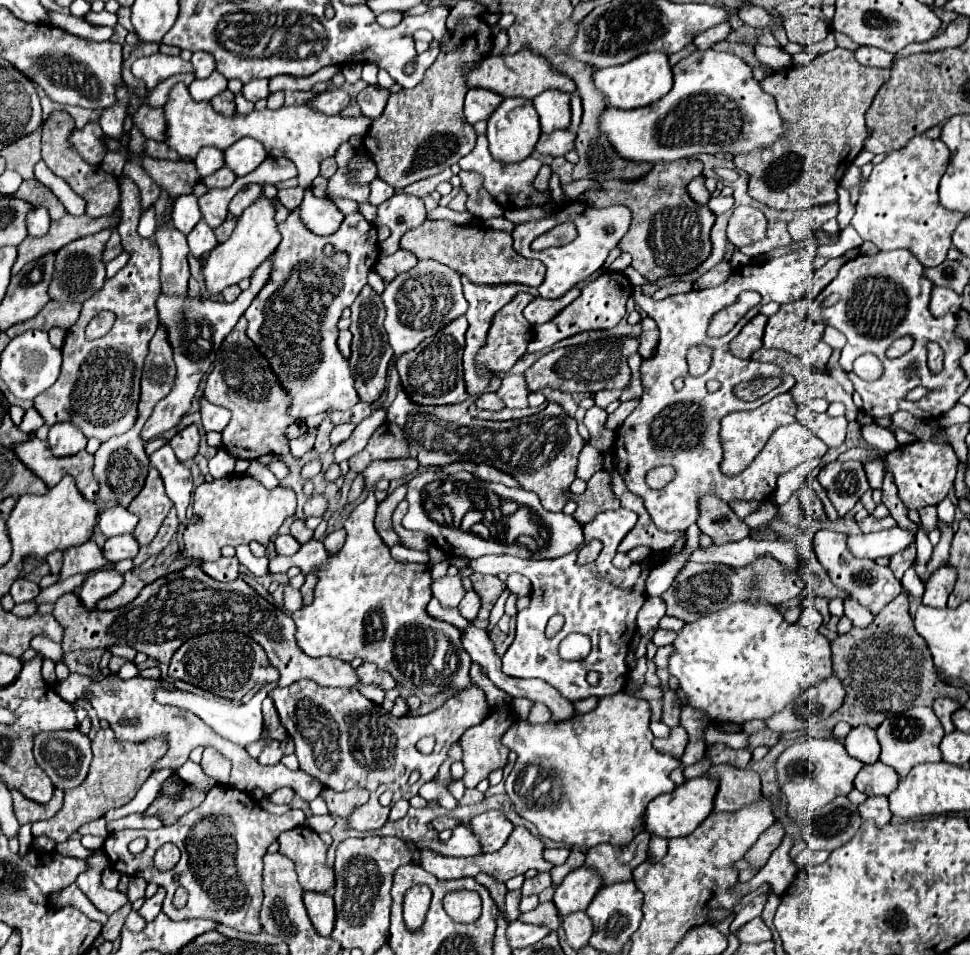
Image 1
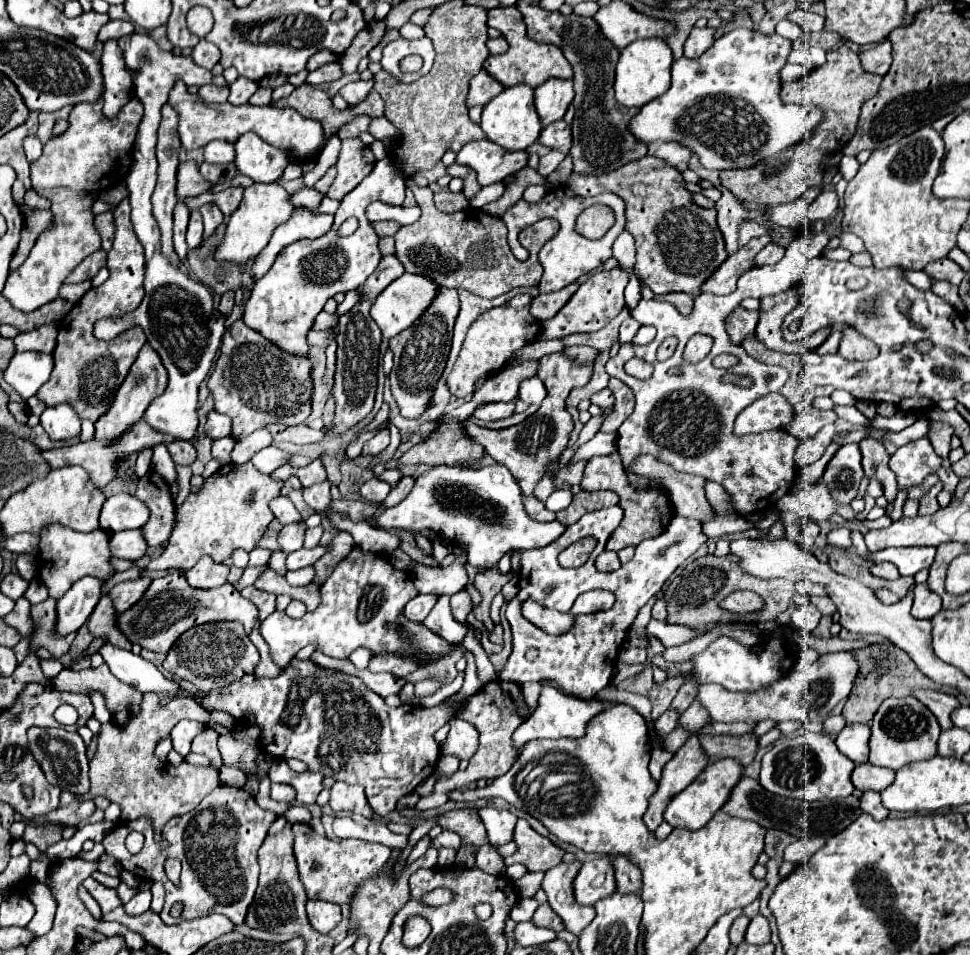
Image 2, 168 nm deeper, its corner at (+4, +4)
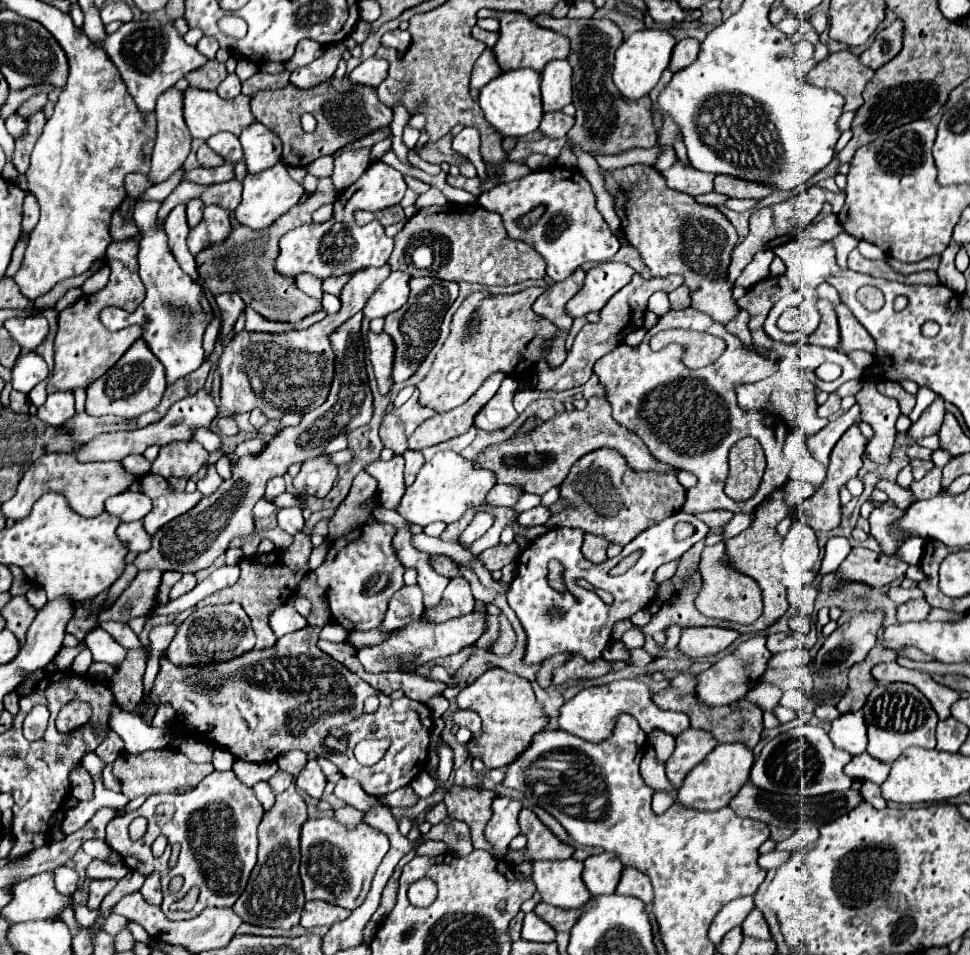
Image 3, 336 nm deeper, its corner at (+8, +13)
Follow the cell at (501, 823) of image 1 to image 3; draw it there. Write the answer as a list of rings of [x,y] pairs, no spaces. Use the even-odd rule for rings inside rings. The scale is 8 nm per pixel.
[[[497,797],[493,801],[493,817],[485,827],[485,837],[497,853],[505,853],[511,839],[519,835],[517,815],[521,809],[521,801],[511,797]]]

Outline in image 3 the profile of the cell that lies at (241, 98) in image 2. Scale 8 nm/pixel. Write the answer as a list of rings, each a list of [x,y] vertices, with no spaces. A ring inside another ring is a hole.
[[[235,73],[227,75],[225,81],[217,87],[217,95],[223,97],[223,99],[233,99],[233,97],[237,97],[239,93],[241,93],[241,81],[239,81],[239,77],[237,77]]]

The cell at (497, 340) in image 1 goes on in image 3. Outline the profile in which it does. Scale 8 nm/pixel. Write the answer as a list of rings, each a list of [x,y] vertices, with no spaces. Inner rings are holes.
[[[529,287],[515,295],[489,295],[477,307],[471,305],[471,297],[465,299],[451,319],[449,337],[437,353],[431,371],[419,383],[419,403],[437,413],[451,411],[465,403],[495,371],[523,377],[531,373],[539,361],[545,361],[549,367],[559,367],[567,355],[567,331],[557,329],[531,309],[543,291],[541,287]]]

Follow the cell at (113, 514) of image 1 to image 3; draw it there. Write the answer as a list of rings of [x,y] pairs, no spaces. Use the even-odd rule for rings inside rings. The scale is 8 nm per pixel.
[[[125,491],[105,501],[105,511],[111,515],[117,515],[121,521],[143,519],[151,509],[153,509],[153,503],[145,493]]]

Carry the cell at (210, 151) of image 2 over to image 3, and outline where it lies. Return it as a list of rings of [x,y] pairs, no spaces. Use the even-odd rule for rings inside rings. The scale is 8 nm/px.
[[[231,133],[213,135],[207,139],[207,145],[229,163],[239,163],[243,159],[243,151],[237,135],[231,135]]]

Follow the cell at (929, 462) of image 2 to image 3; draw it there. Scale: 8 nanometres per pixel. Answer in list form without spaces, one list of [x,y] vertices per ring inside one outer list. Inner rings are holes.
[[[937,397],[919,417],[917,423],[911,425],[911,429],[907,431],[907,437],[919,439],[919,437],[927,437],[927,435],[935,435],[943,423],[943,415],[945,415],[945,407],[943,407],[943,399]]]

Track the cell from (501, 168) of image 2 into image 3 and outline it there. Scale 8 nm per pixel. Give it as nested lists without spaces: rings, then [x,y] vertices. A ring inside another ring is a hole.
[[[465,127],[459,135],[455,135],[453,139],[453,151],[465,155],[471,159],[471,163],[477,167],[477,177],[485,179],[485,165],[479,153],[479,139],[475,137],[475,129],[473,127]]]

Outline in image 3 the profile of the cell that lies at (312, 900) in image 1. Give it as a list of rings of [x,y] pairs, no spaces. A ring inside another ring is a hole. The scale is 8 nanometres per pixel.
[[[307,901],[301,913],[301,921],[299,925],[303,927],[317,927],[317,925],[327,925],[331,927],[333,923],[339,923],[343,919],[347,919],[349,911],[331,903],[323,903],[323,901]]]

